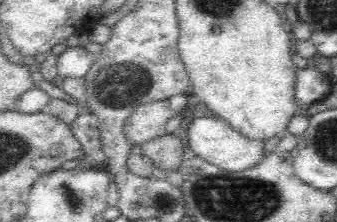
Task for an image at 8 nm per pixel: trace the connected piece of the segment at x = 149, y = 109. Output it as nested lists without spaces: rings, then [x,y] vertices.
[[[168,100],[137,106],[123,126],[126,139],[130,144],[141,144],[155,138],[163,132],[165,123],[173,113]]]

